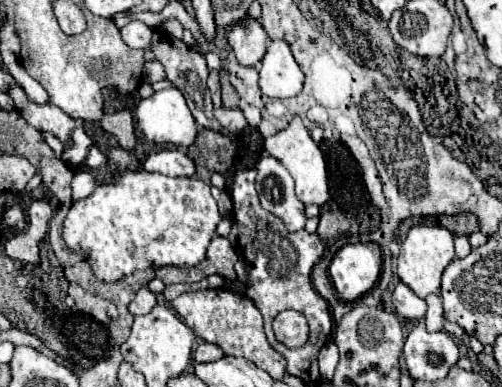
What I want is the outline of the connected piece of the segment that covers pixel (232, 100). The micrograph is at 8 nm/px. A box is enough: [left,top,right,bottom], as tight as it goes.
[220,69,240,109]

